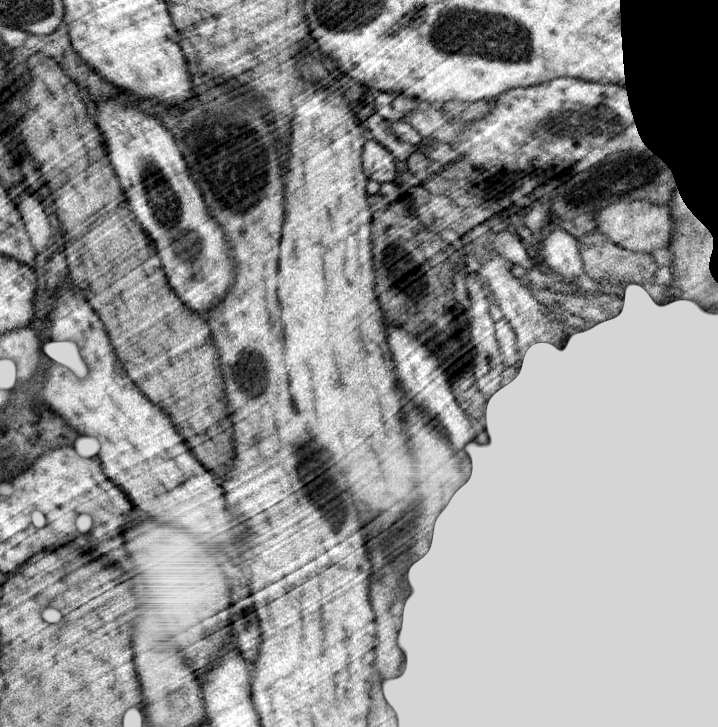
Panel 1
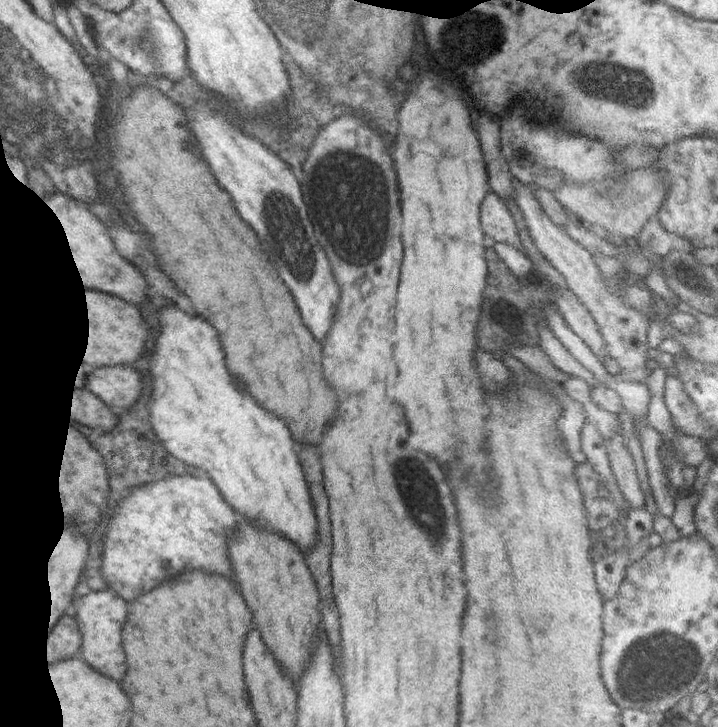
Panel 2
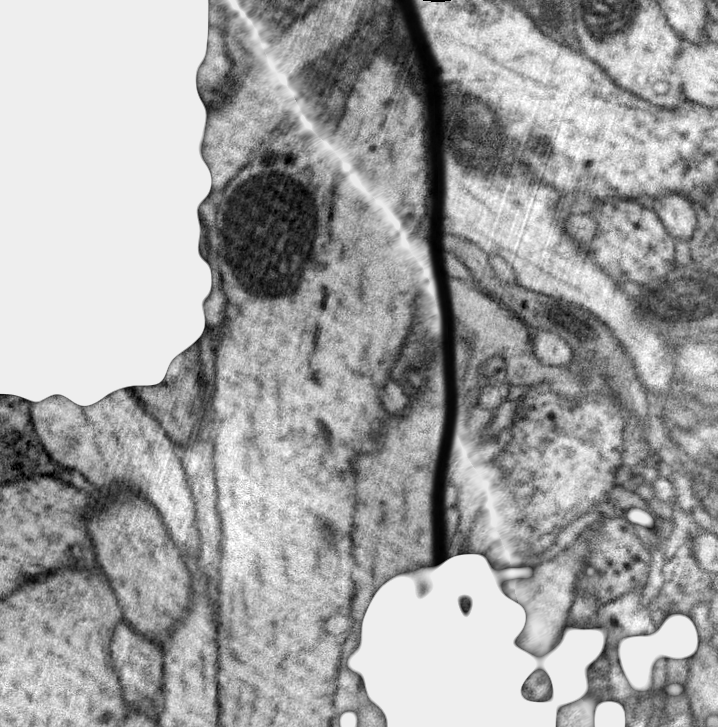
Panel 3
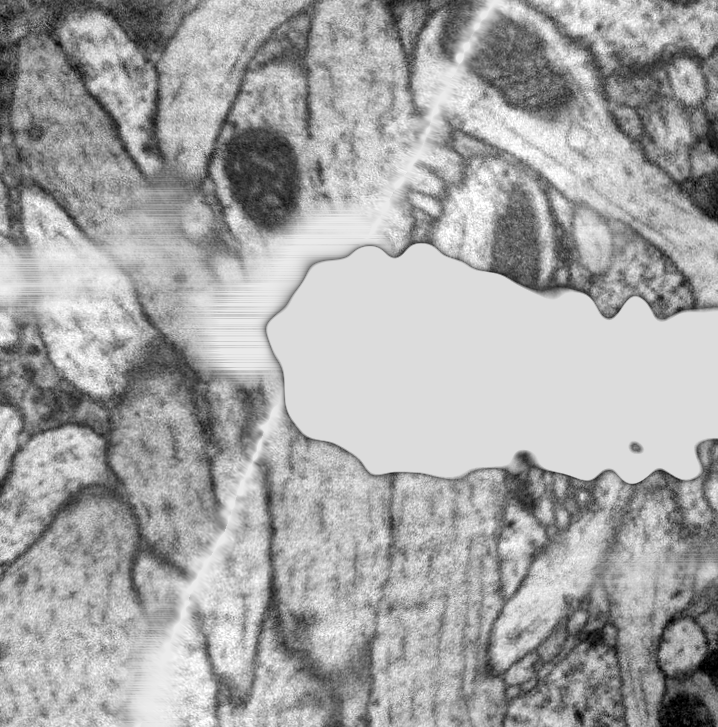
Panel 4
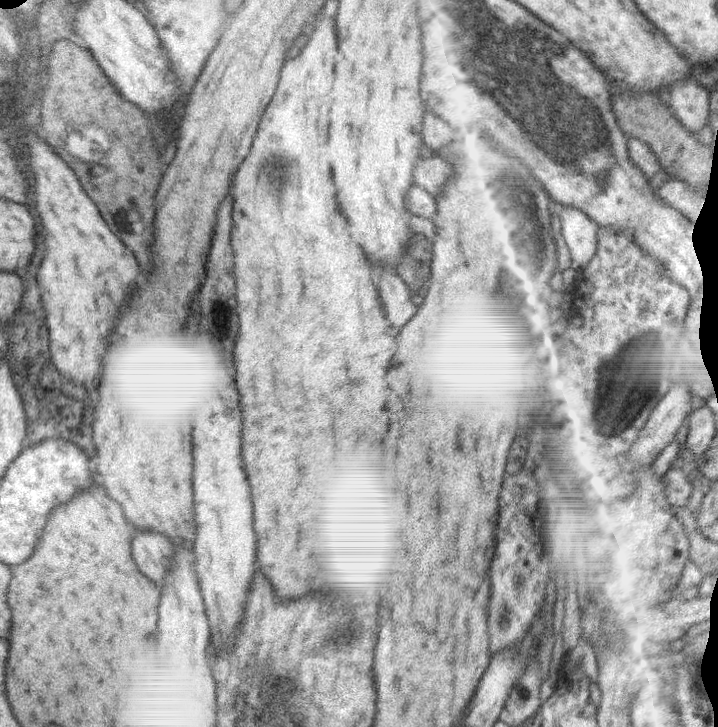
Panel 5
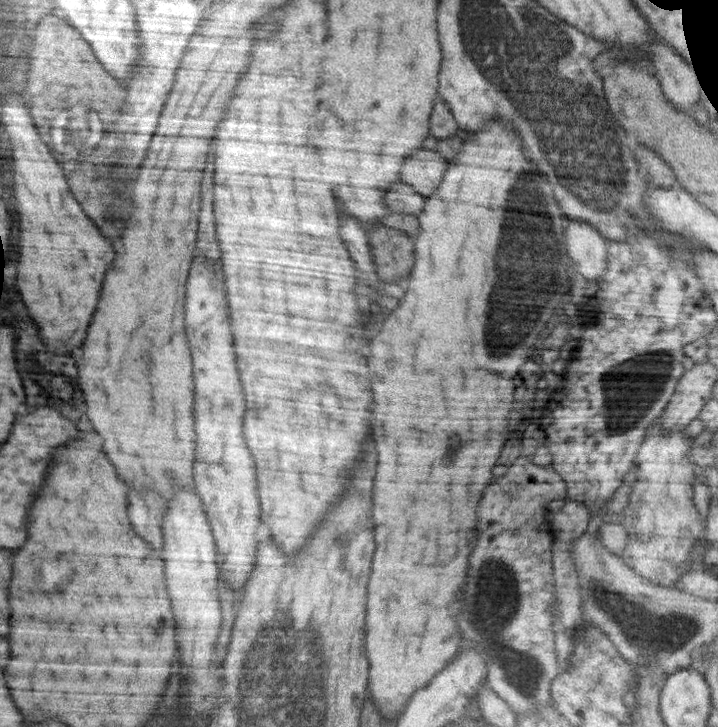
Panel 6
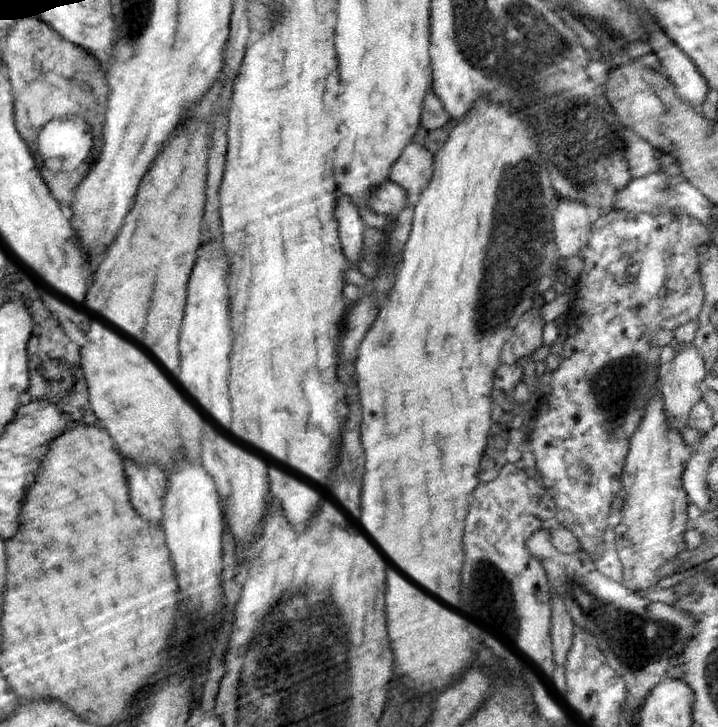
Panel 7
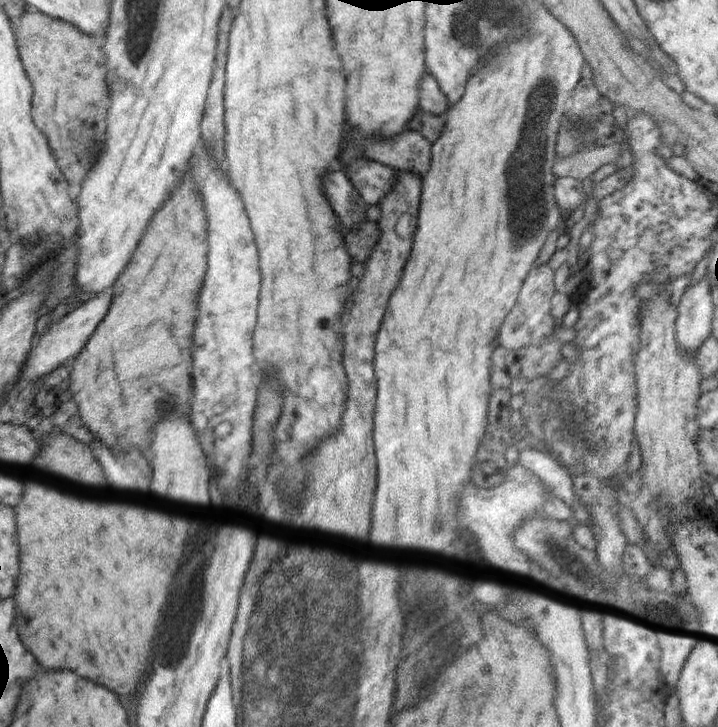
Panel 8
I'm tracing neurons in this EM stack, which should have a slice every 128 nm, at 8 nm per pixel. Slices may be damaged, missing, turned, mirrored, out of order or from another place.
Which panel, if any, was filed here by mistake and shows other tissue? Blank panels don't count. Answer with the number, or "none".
none

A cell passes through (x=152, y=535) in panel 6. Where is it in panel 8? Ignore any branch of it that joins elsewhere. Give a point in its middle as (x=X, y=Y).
(x=128, y=475)

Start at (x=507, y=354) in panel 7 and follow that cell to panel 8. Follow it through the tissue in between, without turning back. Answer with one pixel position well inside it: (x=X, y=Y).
(x=529, y=321)

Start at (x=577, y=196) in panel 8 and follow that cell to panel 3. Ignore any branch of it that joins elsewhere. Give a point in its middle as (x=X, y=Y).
(x=549, y=348)

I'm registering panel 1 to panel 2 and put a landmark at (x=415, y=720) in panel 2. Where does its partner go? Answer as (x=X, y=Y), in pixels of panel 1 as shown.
(x=322, y=680)

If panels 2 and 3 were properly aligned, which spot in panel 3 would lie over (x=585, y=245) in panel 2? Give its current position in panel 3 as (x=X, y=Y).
(x=469, y=282)

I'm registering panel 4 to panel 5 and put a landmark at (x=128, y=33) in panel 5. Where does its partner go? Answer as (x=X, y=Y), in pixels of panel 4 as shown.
(x=88, y=19)

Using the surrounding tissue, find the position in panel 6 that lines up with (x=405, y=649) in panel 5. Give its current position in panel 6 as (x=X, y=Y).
(x=388, y=623)

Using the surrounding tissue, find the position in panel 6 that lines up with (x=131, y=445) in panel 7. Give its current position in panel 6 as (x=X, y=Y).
(x=123, y=455)

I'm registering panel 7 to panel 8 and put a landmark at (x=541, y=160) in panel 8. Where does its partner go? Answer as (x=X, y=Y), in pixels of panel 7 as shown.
(x=543, y=171)

